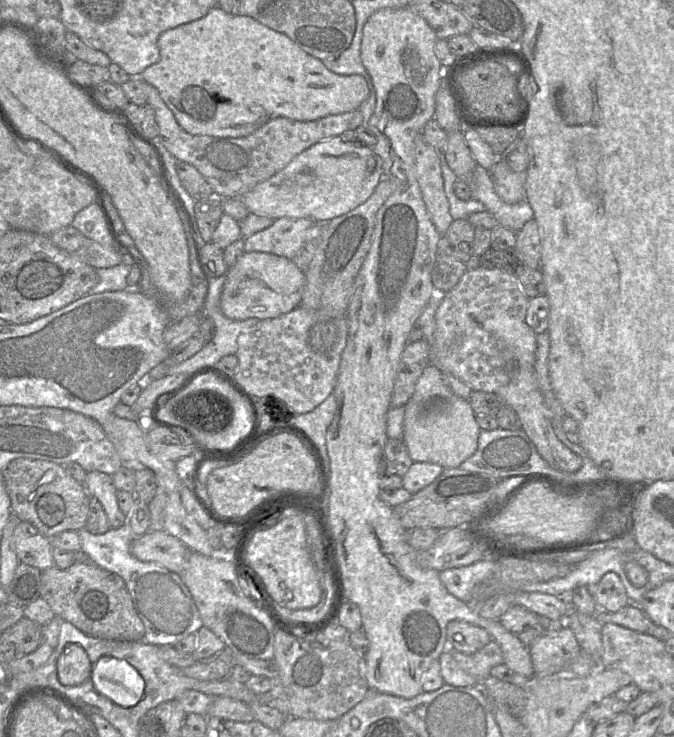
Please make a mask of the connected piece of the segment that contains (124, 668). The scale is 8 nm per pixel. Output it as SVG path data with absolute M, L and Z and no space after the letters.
M101 657L92 669L91 679L100 695L124 708L136 705L144 695L143 677L125 660Z

